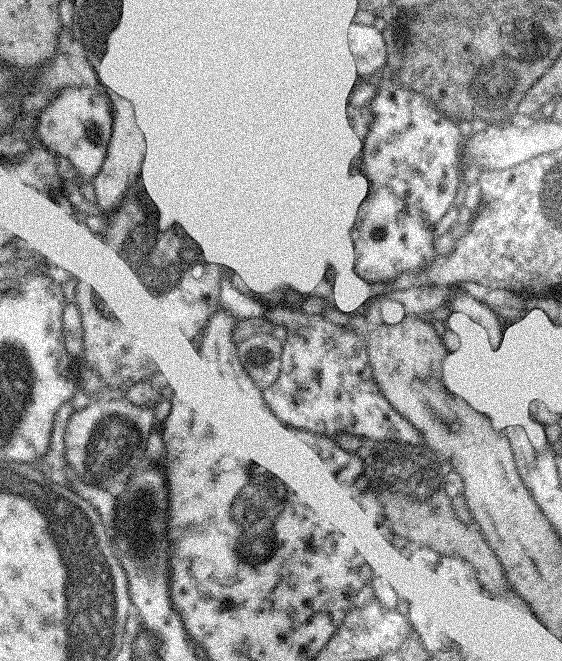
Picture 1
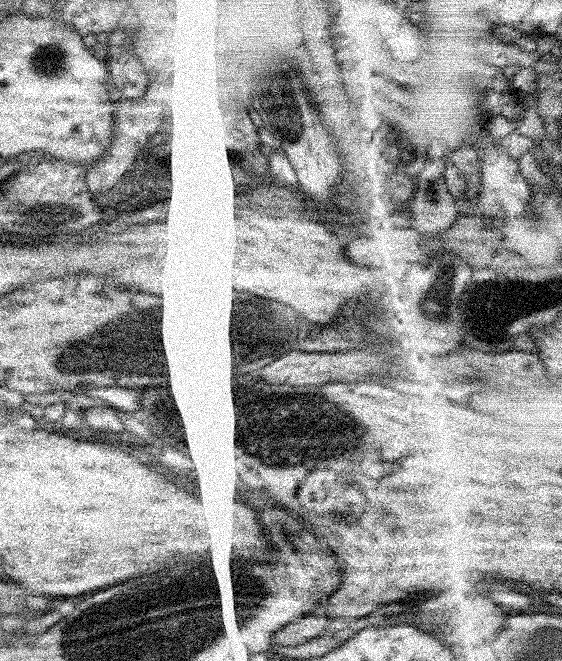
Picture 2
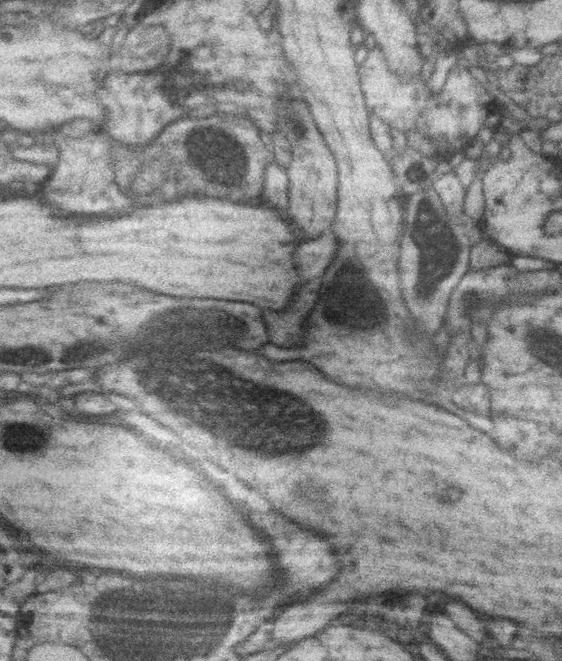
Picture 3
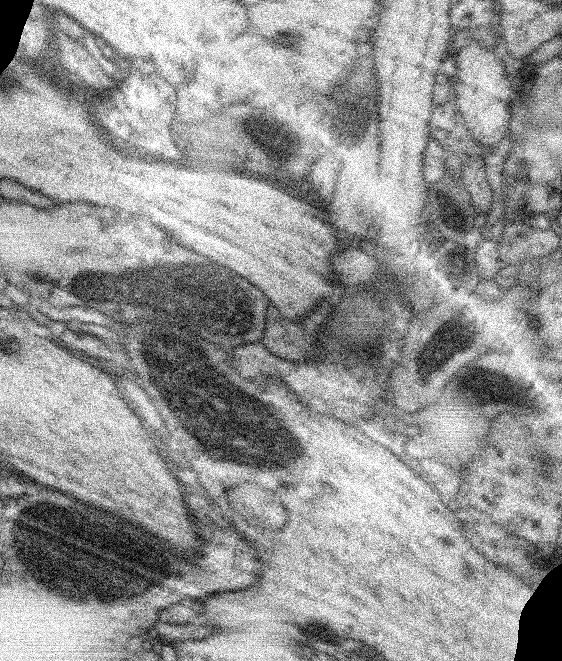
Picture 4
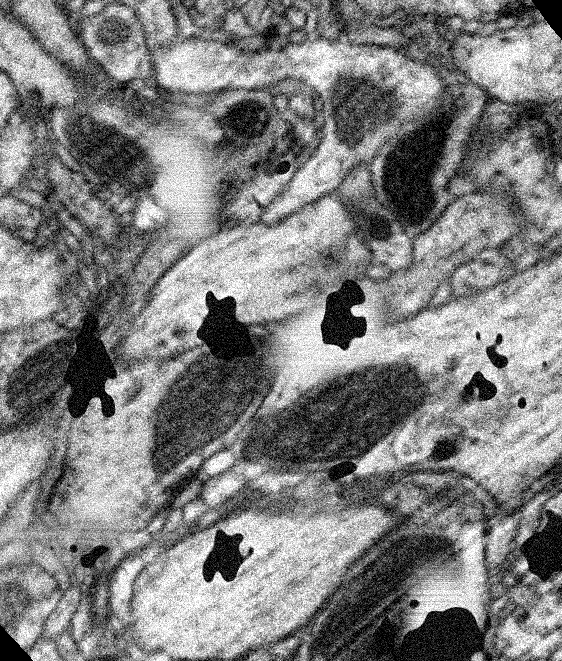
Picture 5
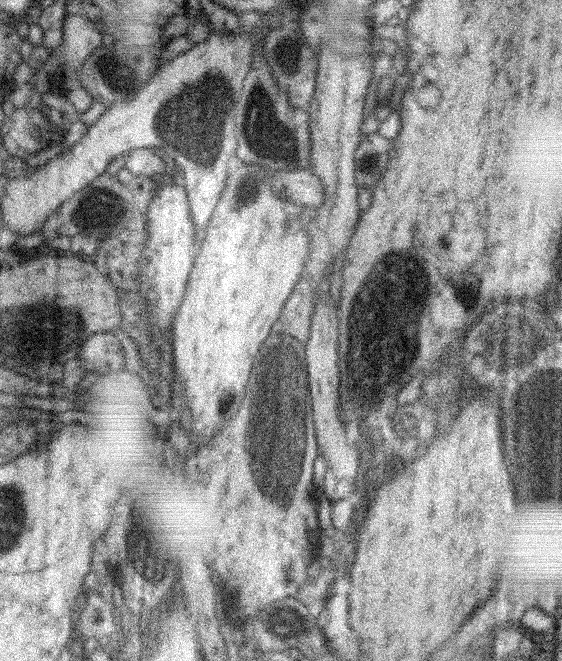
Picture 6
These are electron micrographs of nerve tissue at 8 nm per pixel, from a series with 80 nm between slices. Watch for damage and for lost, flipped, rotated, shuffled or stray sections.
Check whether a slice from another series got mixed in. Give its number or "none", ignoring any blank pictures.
1

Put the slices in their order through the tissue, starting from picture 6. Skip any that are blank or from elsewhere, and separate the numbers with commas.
6, 5, 2, 4, 3

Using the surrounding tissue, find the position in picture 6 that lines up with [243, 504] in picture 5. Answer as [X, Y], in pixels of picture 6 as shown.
[370, 478]

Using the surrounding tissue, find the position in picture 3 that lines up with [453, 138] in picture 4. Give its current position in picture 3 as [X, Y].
[386, 100]

